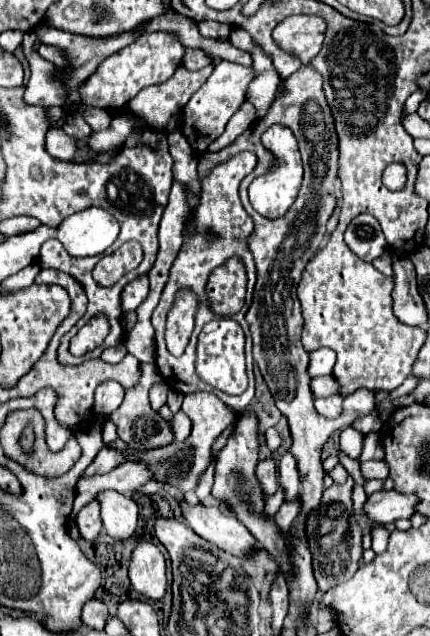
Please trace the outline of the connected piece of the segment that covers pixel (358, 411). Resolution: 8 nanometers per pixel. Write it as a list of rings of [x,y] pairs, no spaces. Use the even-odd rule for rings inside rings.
[[[289,16],[277,28],[273,30],[275,42],[293,54],[301,58],[303,64],[293,76],[283,80],[283,92],[279,98],[273,102],[269,114],[247,128],[231,146],[215,152],[215,154],[203,154],[199,158],[199,178],[203,178],[209,170],[209,166],[219,164],[233,154],[241,150],[251,150],[257,156],[257,166],[255,170],[242,180],[239,187],[239,196],[243,200],[243,208],[253,216],[255,230],[253,236],[249,238],[249,248],[253,252],[253,258],[257,262],[257,286],[253,294],[253,304],[247,312],[247,322],[249,330],[253,336],[253,360],[259,366],[277,408],[289,422],[291,438],[293,444],[289,452],[295,456],[301,472],[301,500],[303,500],[303,512],[301,516],[293,522],[293,536],[295,536],[295,580],[289,584],[289,596],[291,596],[291,606],[289,606],[289,616],[297,620],[311,608],[315,592],[317,592],[317,582],[313,578],[313,568],[311,568],[311,552],[307,548],[307,536],[303,536],[303,522],[307,518],[307,512],[319,504],[319,496],[323,494],[323,464],[321,464],[321,448],[329,440],[329,436],[335,432],[350,426],[355,419],[365,416],[375,409],[375,395],[366,388],[360,388],[346,398],[348,408],[346,412],[335,420],[329,420],[321,416],[315,410],[315,398],[311,392],[311,376],[307,372],[309,368],[309,354],[301,344],[301,328],[303,328],[303,316],[301,316],[301,304],[297,298],[297,284],[301,280],[301,272],[305,270],[311,254],[321,246],[327,230],[327,218],[331,216],[335,208],[335,182],[337,182],[337,170],[339,170],[339,138],[335,132],[335,120],[333,114],[327,106],[325,94],[323,94],[323,80],[321,74],[311,68],[311,58],[321,50],[323,38],[325,38],[325,20],[319,16]],[[281,124],[289,126],[291,132],[295,134],[299,142],[299,152],[303,158],[303,182],[299,188],[299,196],[293,202],[293,206],[287,210],[285,216],[277,220],[263,218],[253,210],[247,198],[247,188],[253,178],[261,176],[263,172],[269,170],[271,166],[271,154],[263,148],[261,144],[261,134],[265,128]]]

